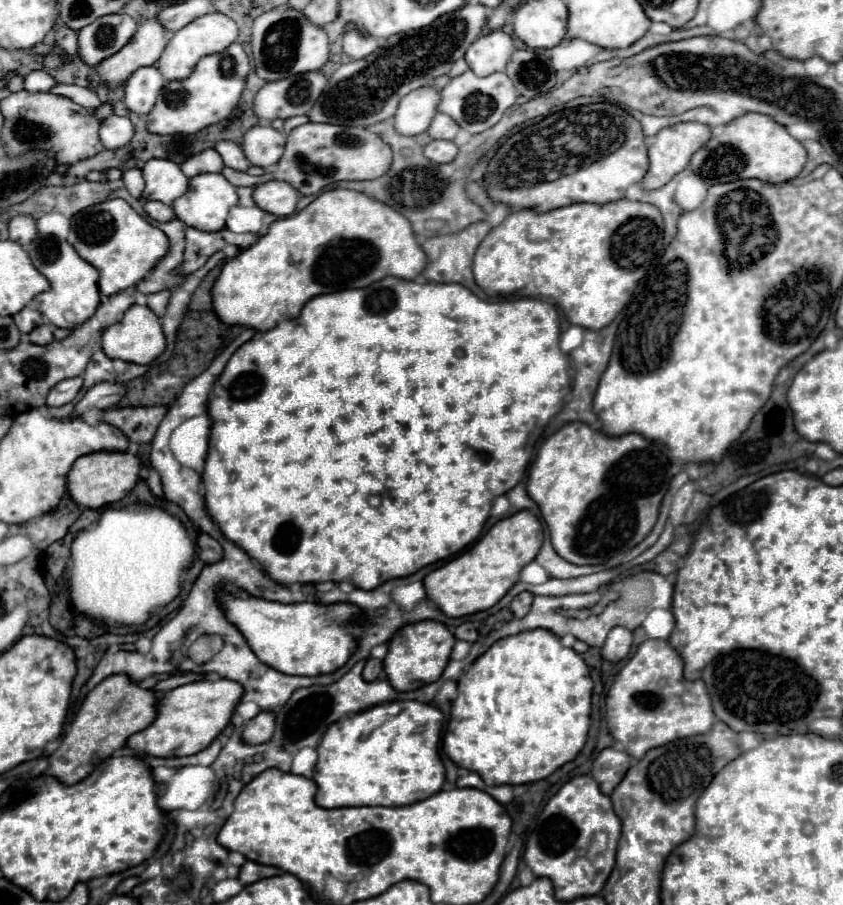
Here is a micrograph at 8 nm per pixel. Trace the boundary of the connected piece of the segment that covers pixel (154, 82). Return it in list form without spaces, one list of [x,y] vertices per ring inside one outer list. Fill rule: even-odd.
[[[155,66],[135,70],[125,82],[125,106],[135,114],[149,114],[165,80]]]

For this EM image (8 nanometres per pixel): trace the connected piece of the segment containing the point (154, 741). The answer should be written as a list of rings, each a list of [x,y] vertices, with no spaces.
[[[229,678],[199,680],[193,684],[179,686],[171,692],[165,692],[159,702],[159,712],[155,722],[127,740],[127,746],[137,754],[149,756],[193,756],[205,750],[231,722],[235,706],[239,704],[245,688]]]

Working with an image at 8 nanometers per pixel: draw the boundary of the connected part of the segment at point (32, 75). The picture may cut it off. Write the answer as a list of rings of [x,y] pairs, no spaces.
[[[33,70],[25,78],[25,88],[29,92],[49,92],[53,86],[57,86],[57,80],[51,78],[45,70]]]

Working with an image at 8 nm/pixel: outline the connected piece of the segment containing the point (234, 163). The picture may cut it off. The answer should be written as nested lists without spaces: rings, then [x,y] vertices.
[[[227,140],[217,142],[217,144],[215,144],[215,150],[221,154],[225,166],[229,166],[229,168],[233,168],[233,170],[245,172],[245,170],[251,166],[251,164],[247,162],[241,146],[235,144],[235,142],[227,142]]]

